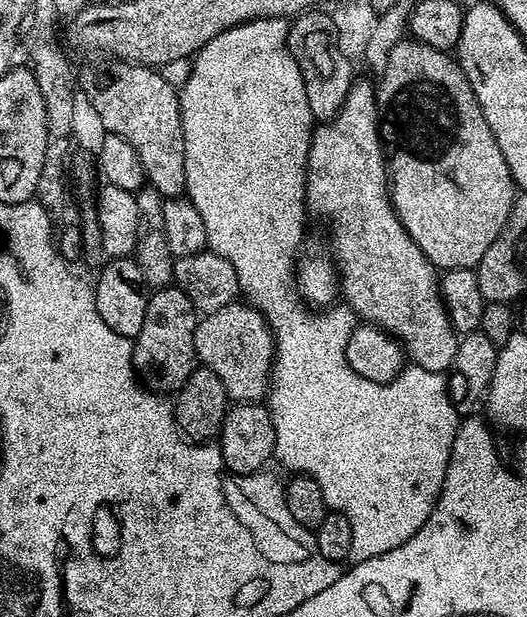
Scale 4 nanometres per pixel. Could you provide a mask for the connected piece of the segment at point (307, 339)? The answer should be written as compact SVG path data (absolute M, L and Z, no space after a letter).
M257 18L251 22L245 22L239 26L228 28L224 32L220 32L220 36L216 36L212 40L208 40L208 44L204 44L204 48L200 48L197 54L193 55L192 63L194 67L190 70L190 75L186 78L186 83L180 86L180 97L178 103L182 109L182 127L184 128L184 172L186 173L186 192L185 197L189 198L190 202L200 212L200 216L204 216L204 228L206 229L206 244L213 254L224 256L228 260L228 264L232 264L232 268L236 268L236 280L241 297L245 299L249 305L255 310L259 310L264 317L266 323L270 326L270 331L274 333L274 368L270 371L270 389L268 391L268 409L272 416L272 428L276 432L276 444L274 445L274 458L282 466L287 466L290 472L294 474L307 474L312 480L316 480L320 484L320 492L324 492L324 500L327 507L331 511L343 514L352 530L352 544L349 561L351 563L363 562L364 560L372 560L372 556L380 556L384 552L392 552L392 548L400 548L400 544L404 544L404 540L408 540L412 536L416 536L416 532L420 532L420 528L428 520L428 516L432 512L432 508L436 504L436 500L442 491L444 484L444 476L448 472L448 460L452 452L452 444L456 440L456 432L460 425L460 411L454 405L454 401L450 399L448 389L448 378L445 373L437 374L436 372L428 372L428 368L420 368L413 364L403 365L402 370L390 382L373 382L372 380L364 380L364 376L360 376L356 372L352 372L352 368L346 359L346 348L348 346L348 336L352 336L356 325L356 315L349 306L345 304L335 305L333 308L323 309L321 312L315 312L308 308L307 303L299 294L298 279L296 277L296 255L298 245L302 242L302 229L306 226L306 218L308 219L308 211L306 209L306 165L308 164L308 152L310 151L310 136L314 133L316 119L312 116L312 112L308 108L308 92L304 92L304 76L300 76L300 68L296 64L294 57L290 55L290 49L286 46L286 41L290 35L290 22L285 18Z

